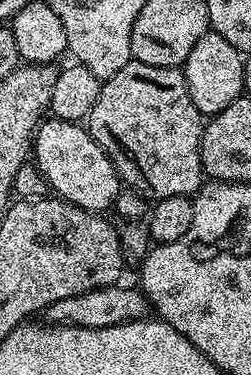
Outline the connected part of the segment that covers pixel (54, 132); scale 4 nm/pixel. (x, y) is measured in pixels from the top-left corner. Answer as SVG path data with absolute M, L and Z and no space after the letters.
M56 119L42 120L32 142L37 170L47 179L50 190L63 201L83 207L88 213L104 214L121 194L123 182L111 159L99 147L84 124Z

